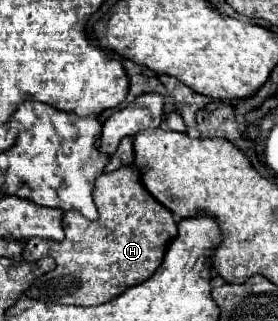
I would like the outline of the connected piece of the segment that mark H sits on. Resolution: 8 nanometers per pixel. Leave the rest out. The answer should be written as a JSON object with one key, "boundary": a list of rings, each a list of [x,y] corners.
{"boundary":[[[130,165],[100,175],[96,179],[94,197],[100,213],[98,221],[88,221],[78,211],[66,211],[62,219],[66,237],[62,241],[26,241],[24,259],[52,257],[56,261],[56,269],[36,279],[26,291],[28,297],[64,305],[102,305],[146,281],[160,267],[168,243],[178,233],[176,221],[172,213],[144,189],[140,171]]]}

